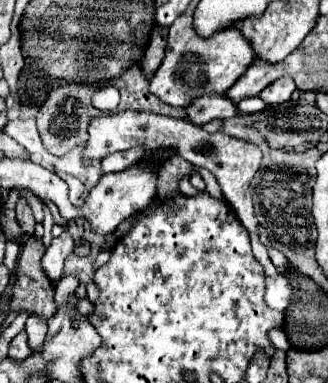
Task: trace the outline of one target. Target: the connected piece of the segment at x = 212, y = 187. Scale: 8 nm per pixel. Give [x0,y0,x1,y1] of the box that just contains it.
[199,169,225,201]

